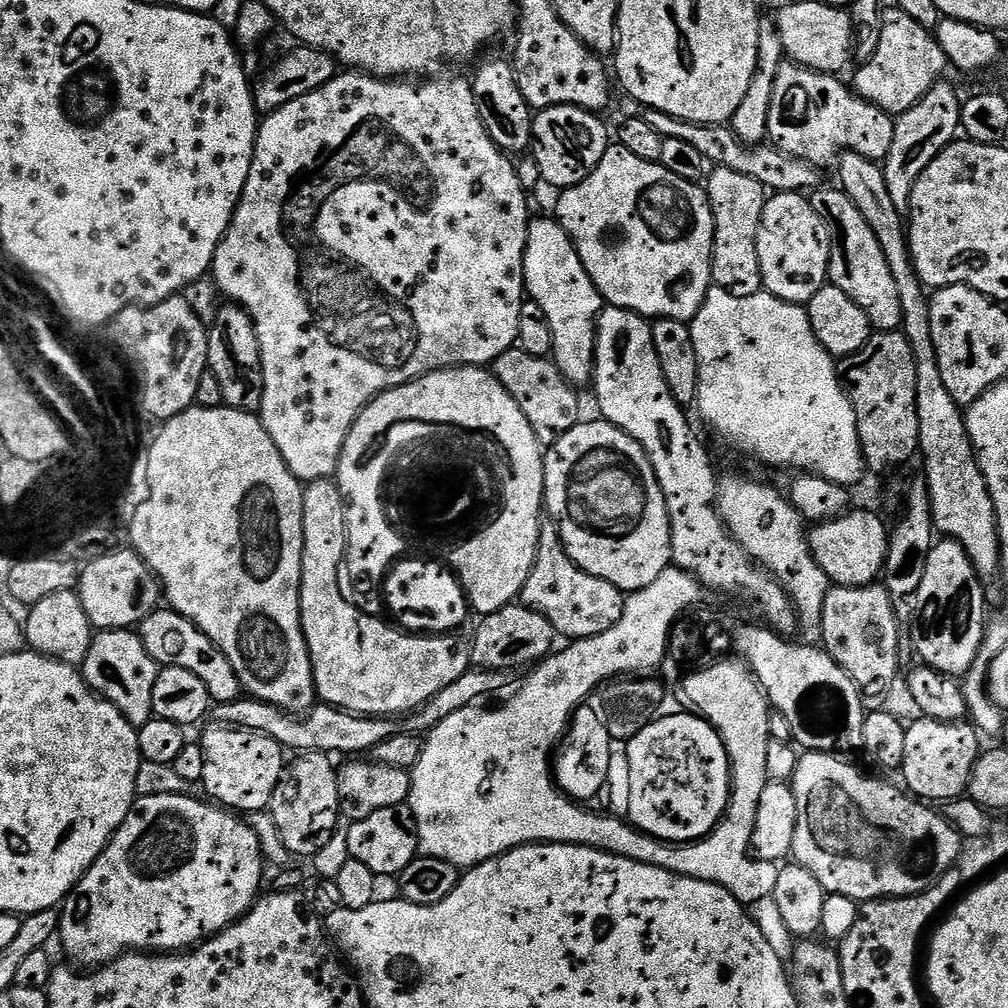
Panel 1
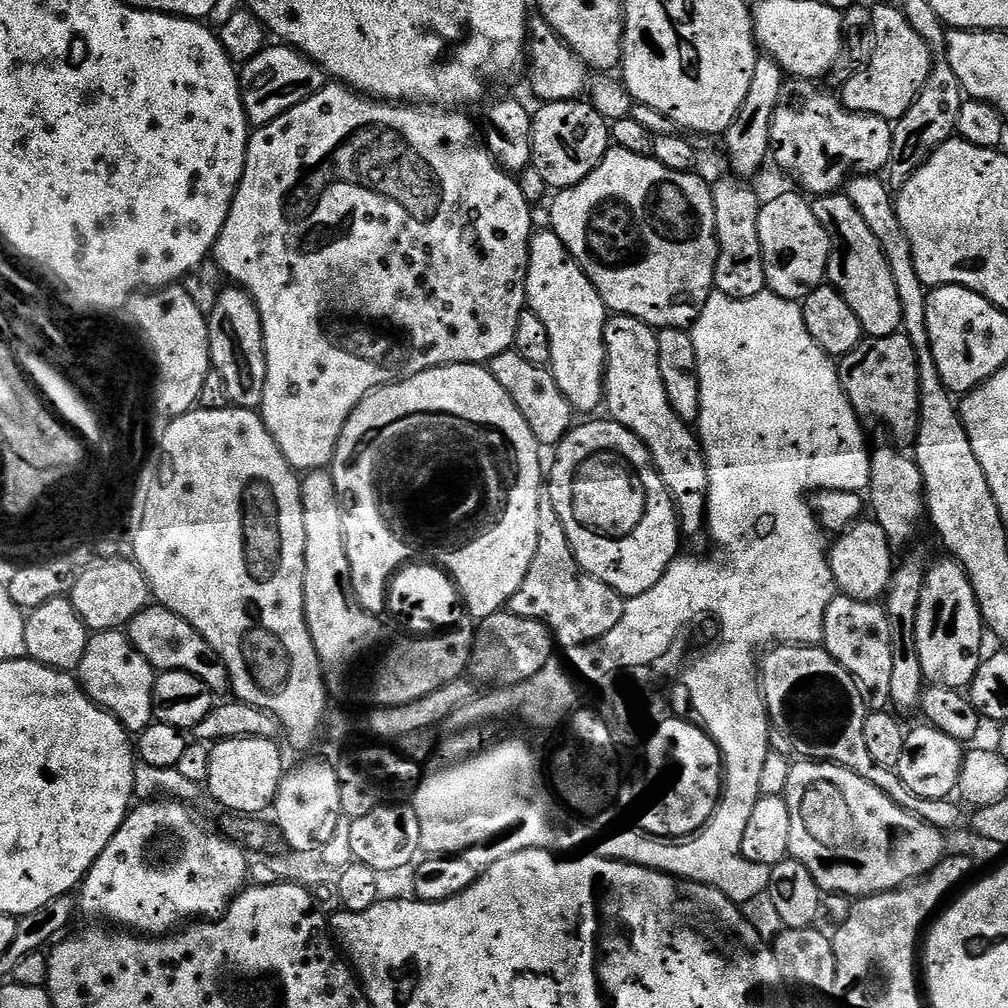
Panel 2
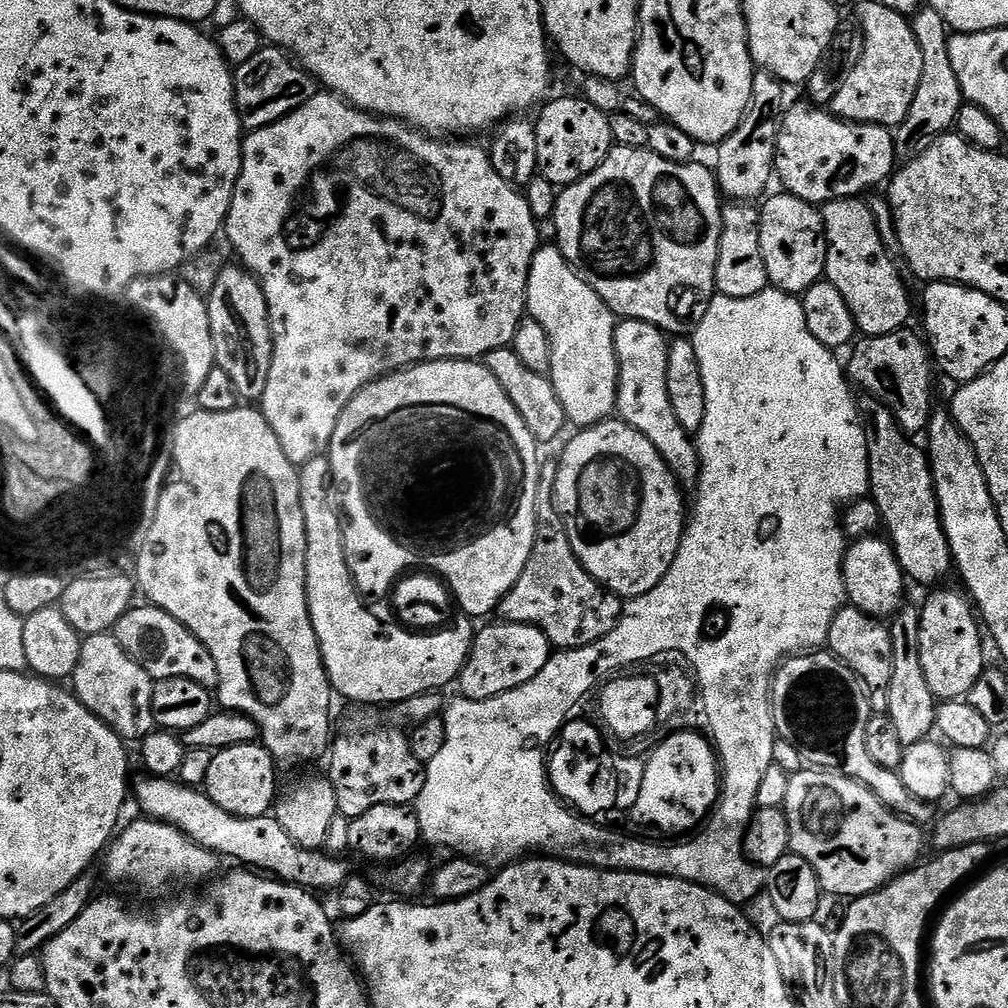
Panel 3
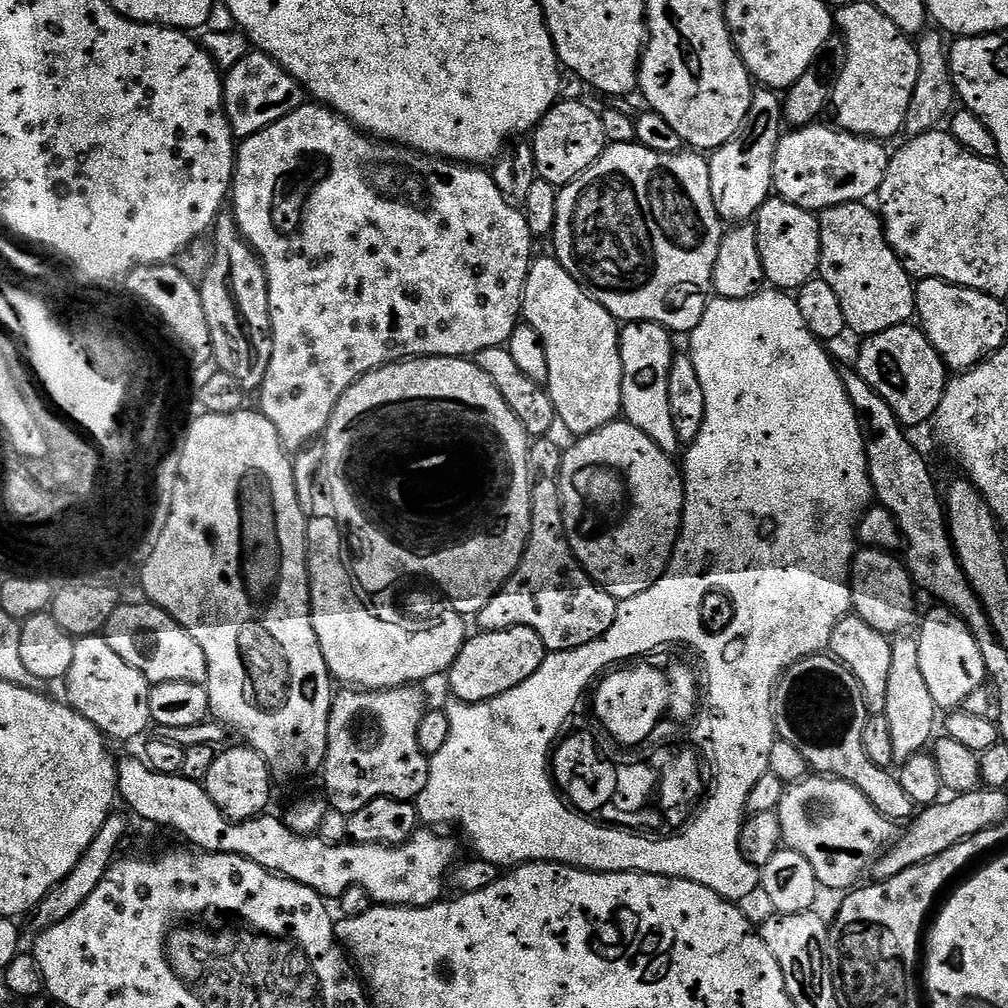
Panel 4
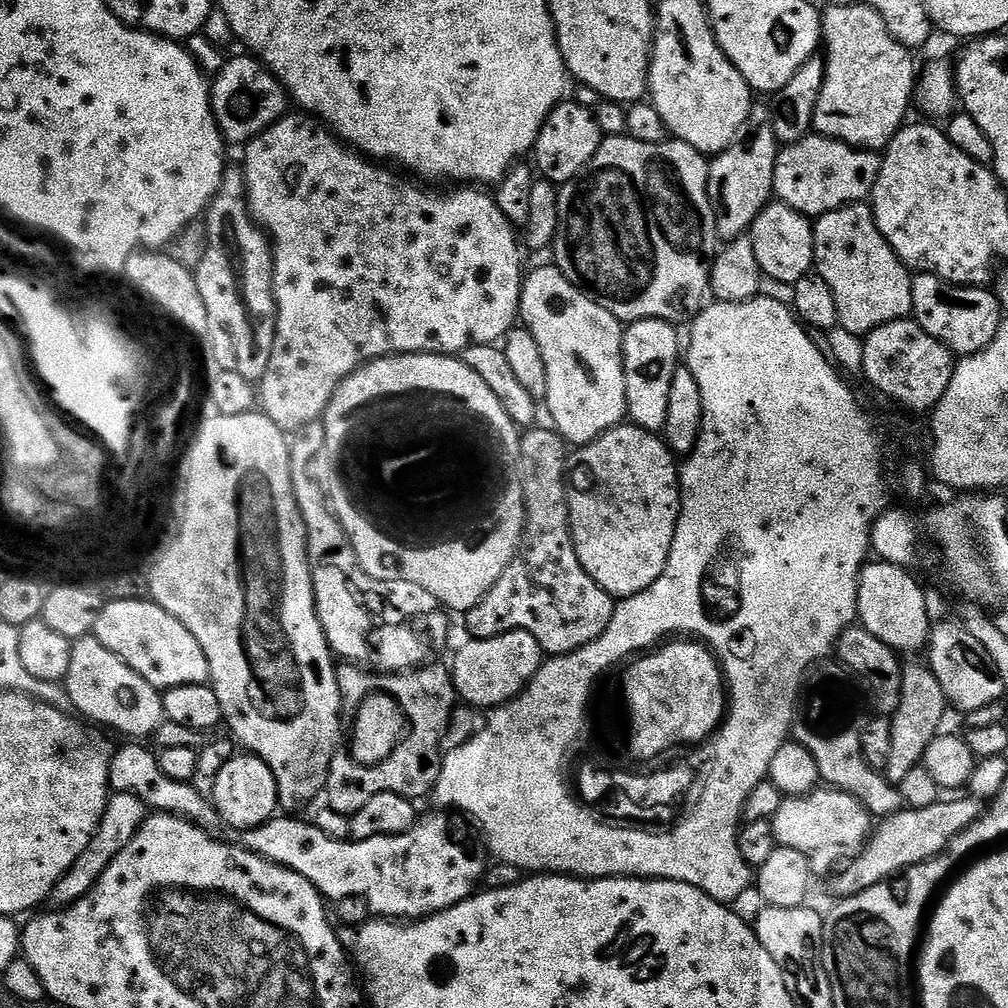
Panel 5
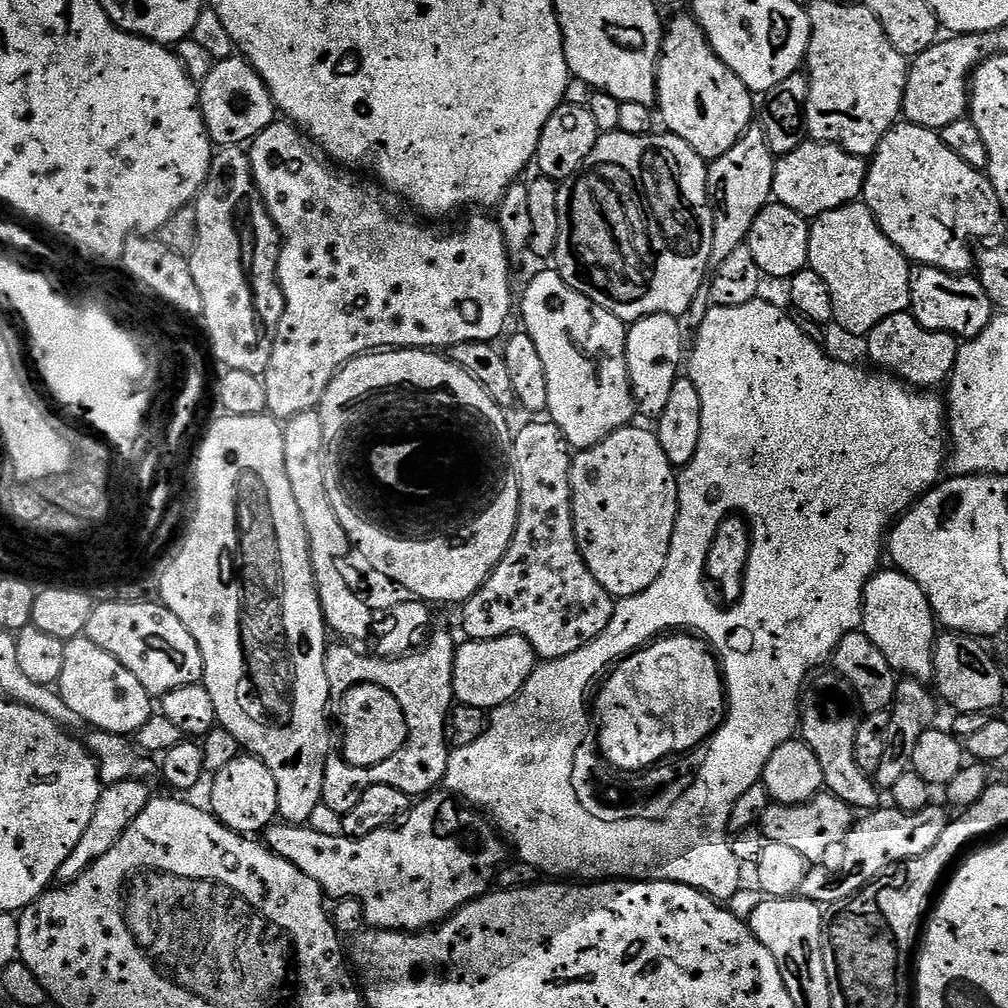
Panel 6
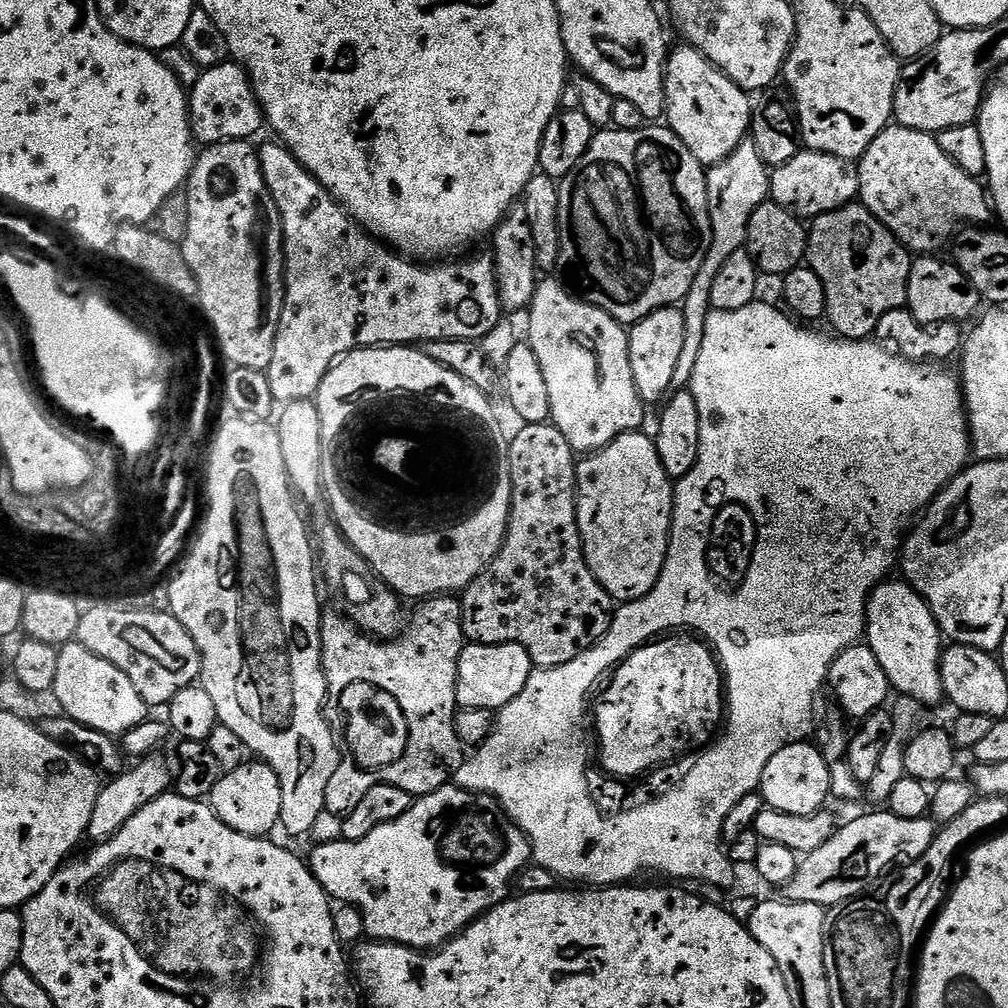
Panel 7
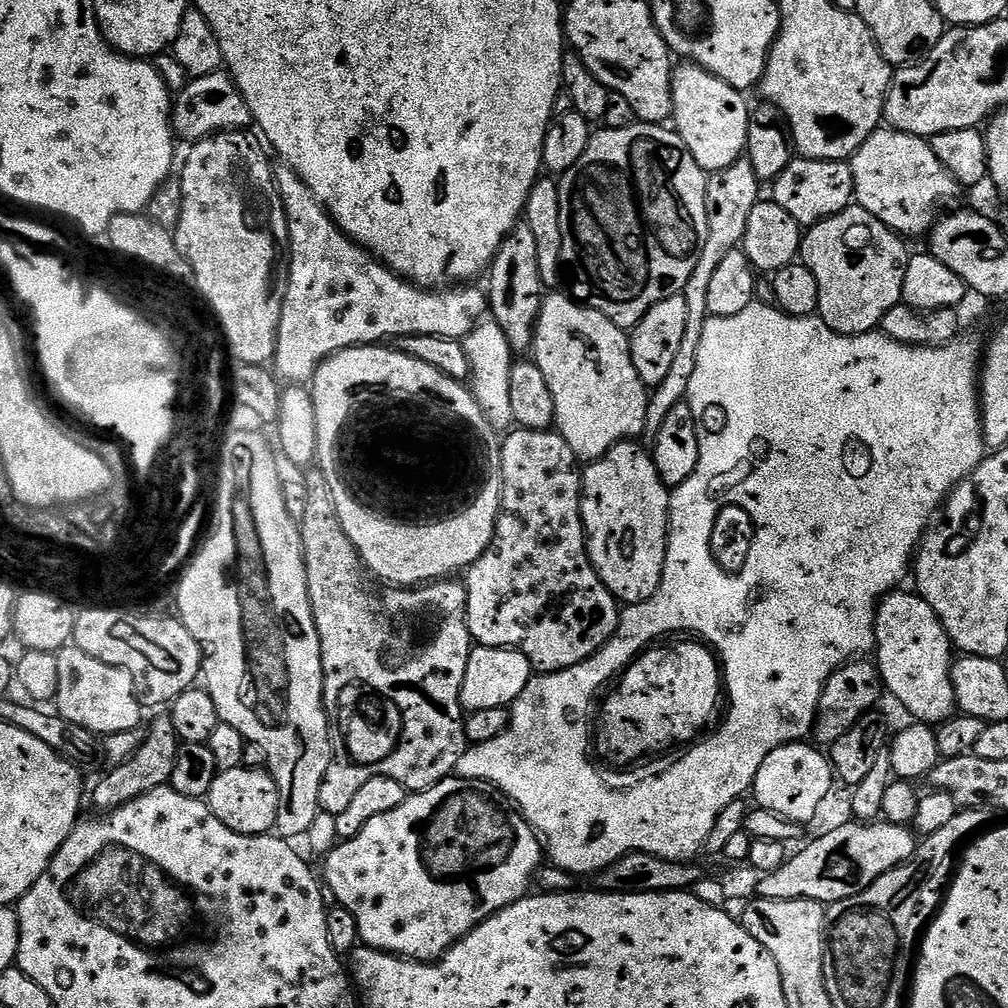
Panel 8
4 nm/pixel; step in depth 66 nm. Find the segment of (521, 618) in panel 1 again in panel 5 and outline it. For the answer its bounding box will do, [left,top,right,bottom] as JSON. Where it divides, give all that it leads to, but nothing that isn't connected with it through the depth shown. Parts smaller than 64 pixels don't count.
[450,632,546,710]

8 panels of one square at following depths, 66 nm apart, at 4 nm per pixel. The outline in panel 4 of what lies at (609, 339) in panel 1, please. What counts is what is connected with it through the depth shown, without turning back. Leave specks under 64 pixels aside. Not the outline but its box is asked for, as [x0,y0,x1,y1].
[620,320,682,454]

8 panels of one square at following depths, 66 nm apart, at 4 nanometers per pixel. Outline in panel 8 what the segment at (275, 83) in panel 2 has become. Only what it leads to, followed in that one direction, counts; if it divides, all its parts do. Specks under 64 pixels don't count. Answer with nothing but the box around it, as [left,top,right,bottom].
[172,70,254,142]

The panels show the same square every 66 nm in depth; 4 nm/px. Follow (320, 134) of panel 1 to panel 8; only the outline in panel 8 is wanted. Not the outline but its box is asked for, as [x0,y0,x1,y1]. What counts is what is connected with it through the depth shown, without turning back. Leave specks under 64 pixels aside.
[274,166,489,386]

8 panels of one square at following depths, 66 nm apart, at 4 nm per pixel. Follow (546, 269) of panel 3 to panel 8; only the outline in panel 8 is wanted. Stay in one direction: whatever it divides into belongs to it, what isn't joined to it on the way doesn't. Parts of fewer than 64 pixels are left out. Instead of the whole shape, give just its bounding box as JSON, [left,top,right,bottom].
[534,290,650,462]

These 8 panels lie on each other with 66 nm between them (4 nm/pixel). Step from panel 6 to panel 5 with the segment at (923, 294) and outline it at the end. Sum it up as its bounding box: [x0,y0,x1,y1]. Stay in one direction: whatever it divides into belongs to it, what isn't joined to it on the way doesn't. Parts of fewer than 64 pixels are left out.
[912,272,1002,357]

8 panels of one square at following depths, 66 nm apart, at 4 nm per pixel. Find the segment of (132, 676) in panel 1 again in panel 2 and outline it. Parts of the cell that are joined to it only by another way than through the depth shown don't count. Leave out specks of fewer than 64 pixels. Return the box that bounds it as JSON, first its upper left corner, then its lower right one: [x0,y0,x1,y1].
[78,631,156,733]

